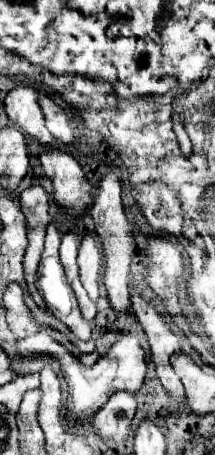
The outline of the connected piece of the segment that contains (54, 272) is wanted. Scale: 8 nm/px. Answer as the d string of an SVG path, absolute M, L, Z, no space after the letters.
M55 224L47 228L47 236L45 236L45 250L41 254L41 262L39 262L39 274L37 274L37 290L41 294L41 298L47 304L47 310L53 312L79 340L91 340L91 324L87 320L83 320L79 308L77 308L77 300L75 294L71 292L71 286L67 284L67 278L63 276L63 266L59 262L59 244L61 244L61 234L63 230Z

